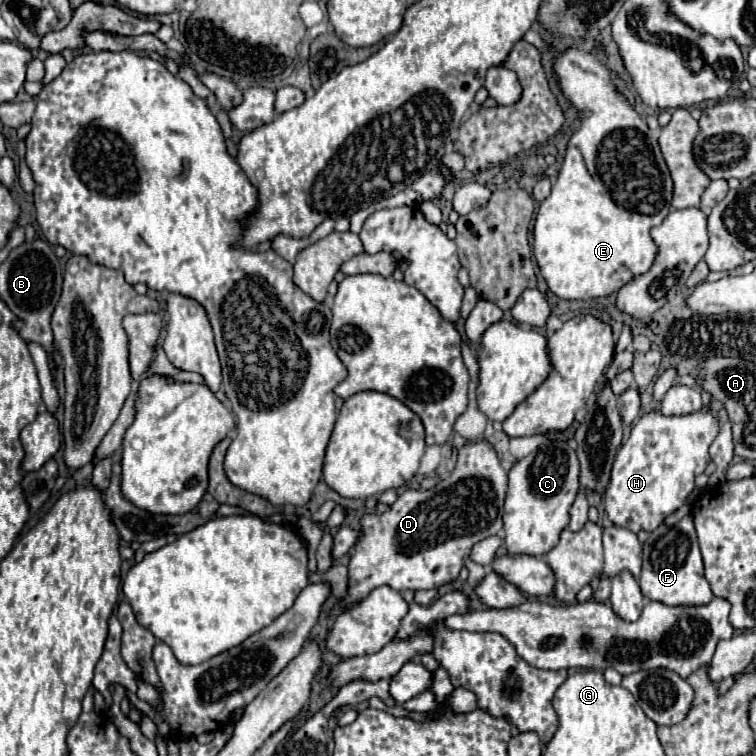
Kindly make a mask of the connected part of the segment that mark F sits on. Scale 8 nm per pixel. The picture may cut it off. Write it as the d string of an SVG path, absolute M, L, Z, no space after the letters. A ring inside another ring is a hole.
M691 513L671 527L661 525L649 533L649 539L643 543L643 571L639 583L645 597L665 605L705 605L711 601L713 593L703 575L703 559Z

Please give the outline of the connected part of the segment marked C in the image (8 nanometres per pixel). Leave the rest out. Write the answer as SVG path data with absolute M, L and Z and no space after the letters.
M547 441L509 471L505 499L505 543L511 555L543 555L555 547L559 533L567 527L567 513L579 489L579 461L565 441Z

